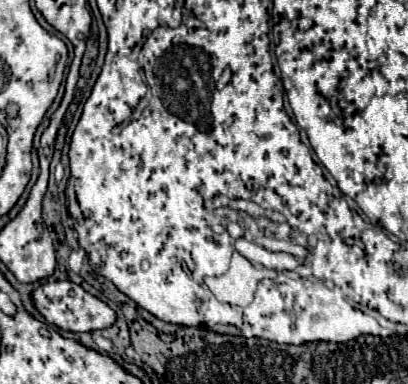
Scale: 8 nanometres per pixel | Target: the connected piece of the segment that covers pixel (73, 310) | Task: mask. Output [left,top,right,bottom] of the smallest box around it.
[33,282,117,332]

